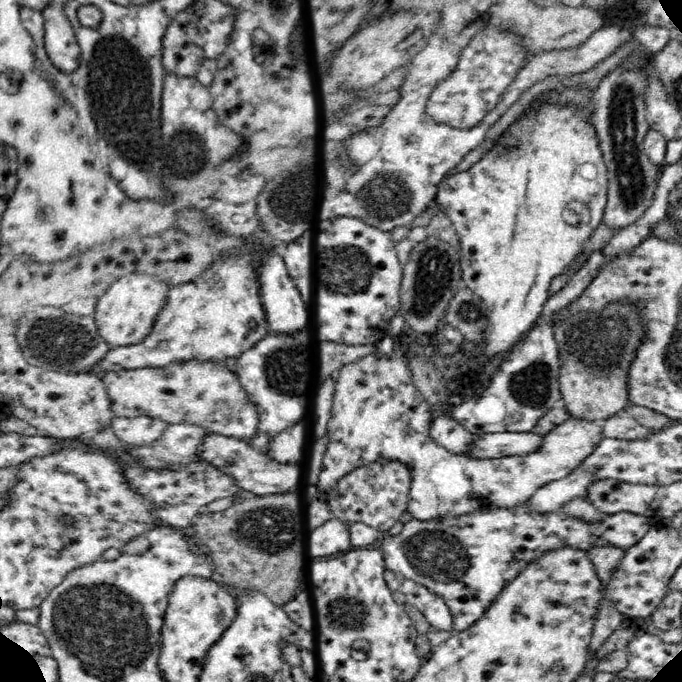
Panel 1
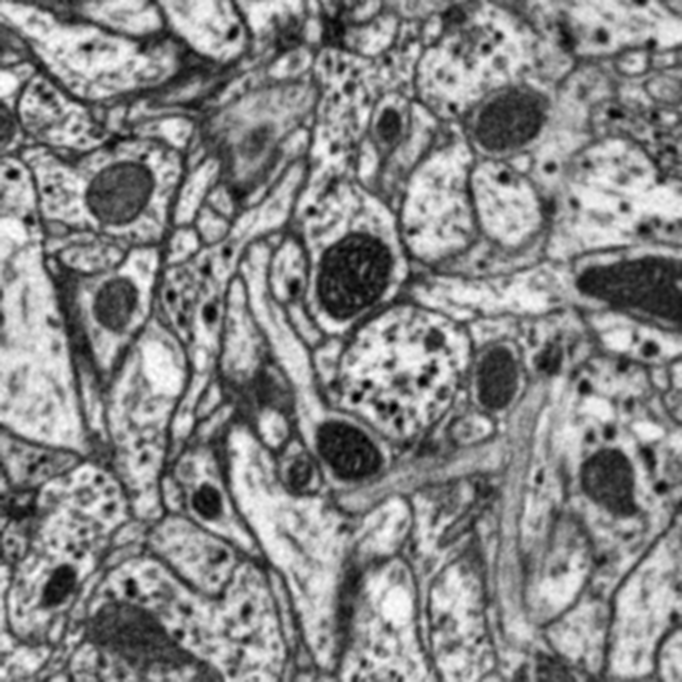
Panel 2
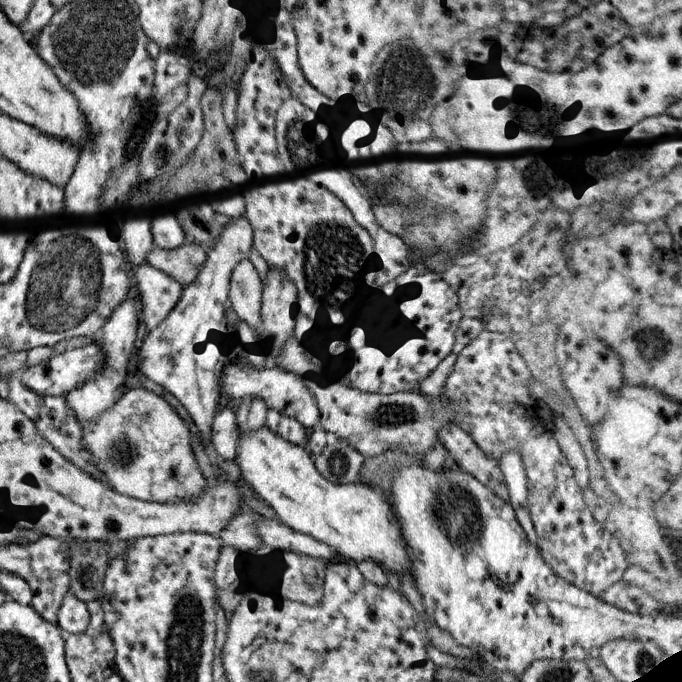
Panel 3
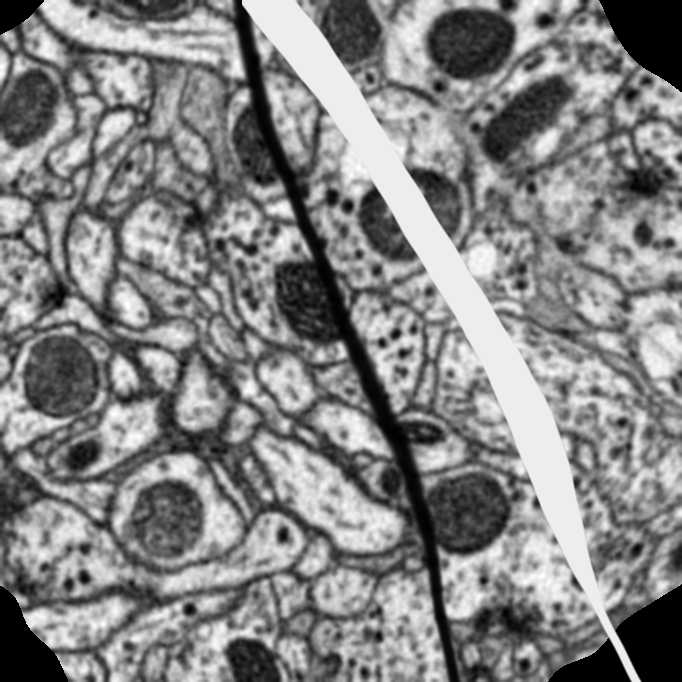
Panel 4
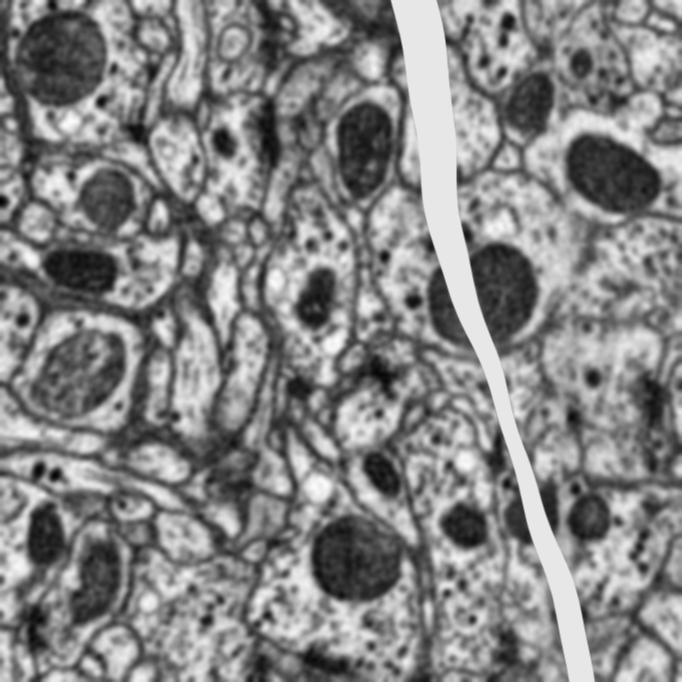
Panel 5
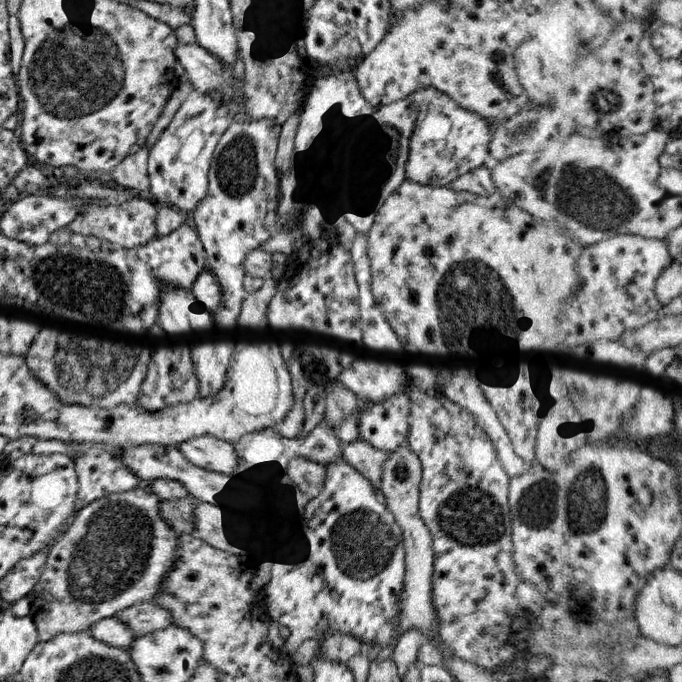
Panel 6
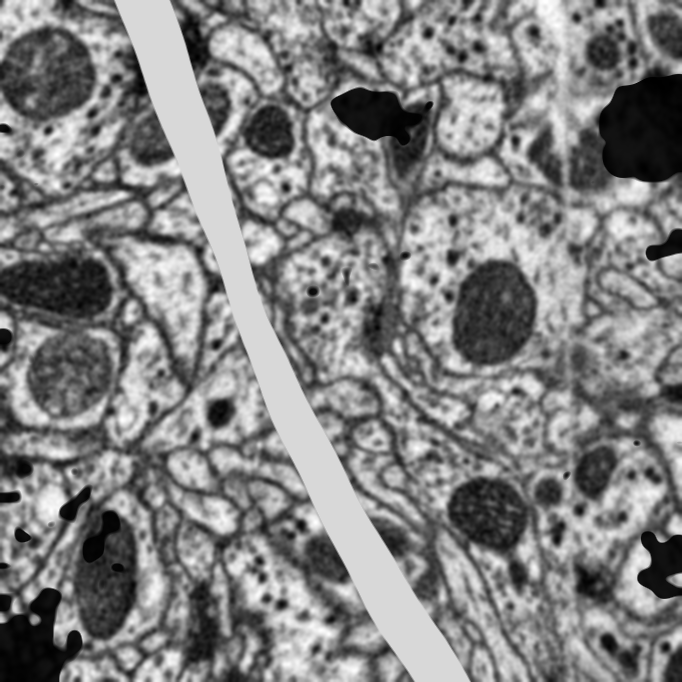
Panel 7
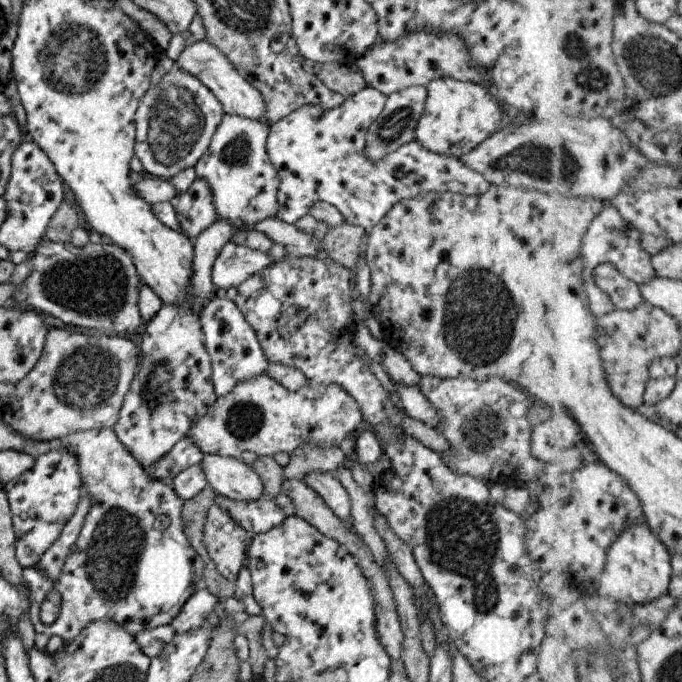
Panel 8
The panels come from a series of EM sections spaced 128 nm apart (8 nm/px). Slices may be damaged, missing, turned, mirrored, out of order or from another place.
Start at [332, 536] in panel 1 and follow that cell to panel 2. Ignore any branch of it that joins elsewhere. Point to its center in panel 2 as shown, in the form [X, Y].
[195, 185]

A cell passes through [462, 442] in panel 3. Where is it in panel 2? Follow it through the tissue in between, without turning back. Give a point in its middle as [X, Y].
[434, 513]

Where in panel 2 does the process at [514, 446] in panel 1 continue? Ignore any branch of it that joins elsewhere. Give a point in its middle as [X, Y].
[200, 330]

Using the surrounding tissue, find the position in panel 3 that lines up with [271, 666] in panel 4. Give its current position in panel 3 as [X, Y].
[200, 618]

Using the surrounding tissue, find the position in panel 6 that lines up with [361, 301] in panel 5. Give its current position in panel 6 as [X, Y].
[375, 317]

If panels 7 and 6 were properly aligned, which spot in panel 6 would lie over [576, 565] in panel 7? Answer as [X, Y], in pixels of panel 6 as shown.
[569, 579]

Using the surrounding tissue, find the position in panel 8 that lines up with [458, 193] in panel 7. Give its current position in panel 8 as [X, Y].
[439, 191]

